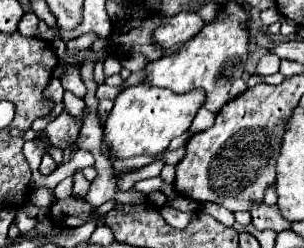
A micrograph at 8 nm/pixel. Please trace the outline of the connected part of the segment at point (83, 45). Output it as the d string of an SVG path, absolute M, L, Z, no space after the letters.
M94 32L86 33L80 37L66 43L67 48L76 50L85 50L92 46L93 42L99 38Z

